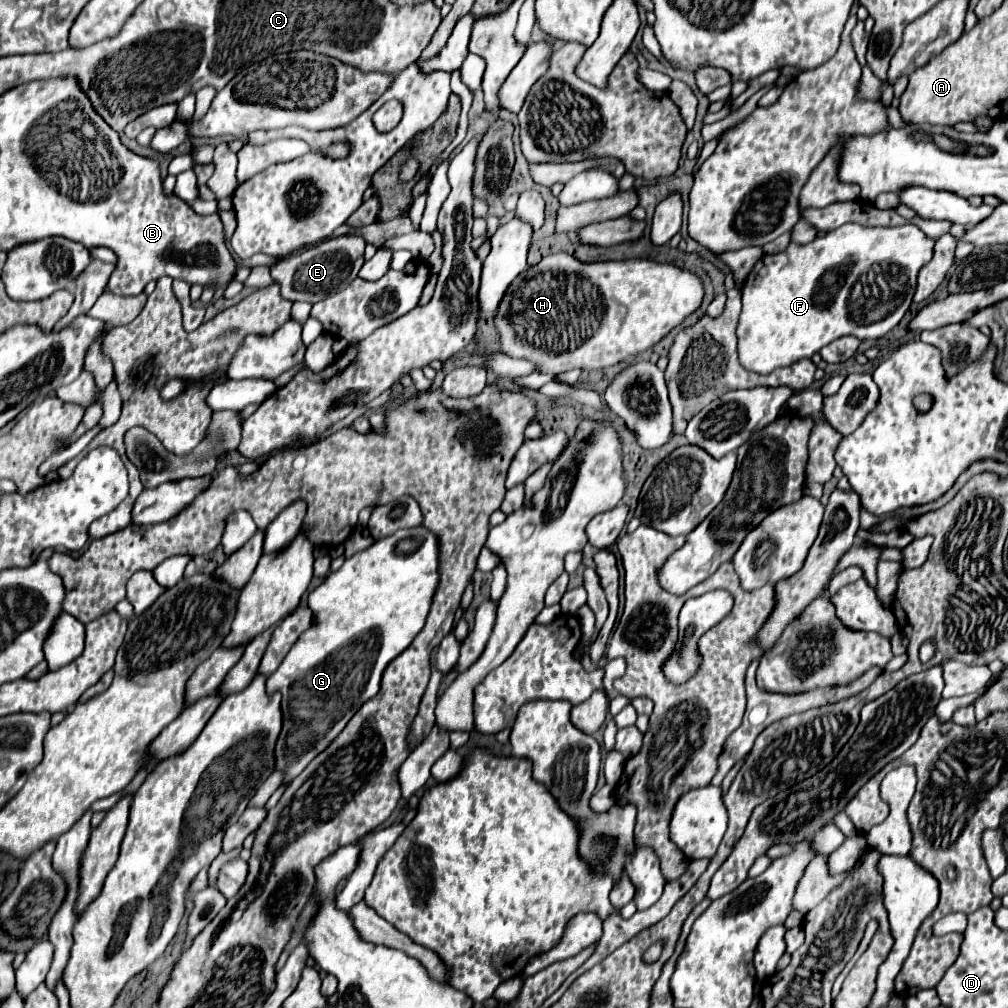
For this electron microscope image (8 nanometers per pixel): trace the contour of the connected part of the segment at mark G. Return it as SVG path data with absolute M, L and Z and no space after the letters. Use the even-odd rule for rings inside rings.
M416 527L416 529L402 529L402 531L398 531L398 533L394 533L392 537L386 537L386 539L378 539L372 547L368 547L368 549L352 555L350 559L344 561L344 565L338 571L332 571L324 579L324 583L318 585L308 595L310 605L312 605L312 613L314 613L312 625L310 625L310 629L306 629L300 635L300 639L294 643L294 647L286 655L286 659L268 677L268 683L266 683L270 693L276 693L276 691L282 693L282 717L284 717L284 723L282 723L282 731L278 735L276 749L274 749L274 771L282 771L284 773L282 785L290 783L296 775L300 775L304 771L304 767L336 739L336 735L346 727L346 723L358 711L358 707L362 707L362 703L366 703L370 697L374 697L378 693L378 689L380 689L380 677L382 677L386 665L392 659L396 659L412 643L412 639L420 633L420 629L424 627L424 621L426 621L426 615L430 611L430 601L432 601L432 595L436 591L436 585L438 585L438 543L436 543L436 537L430 531L424 531L422 527Z

